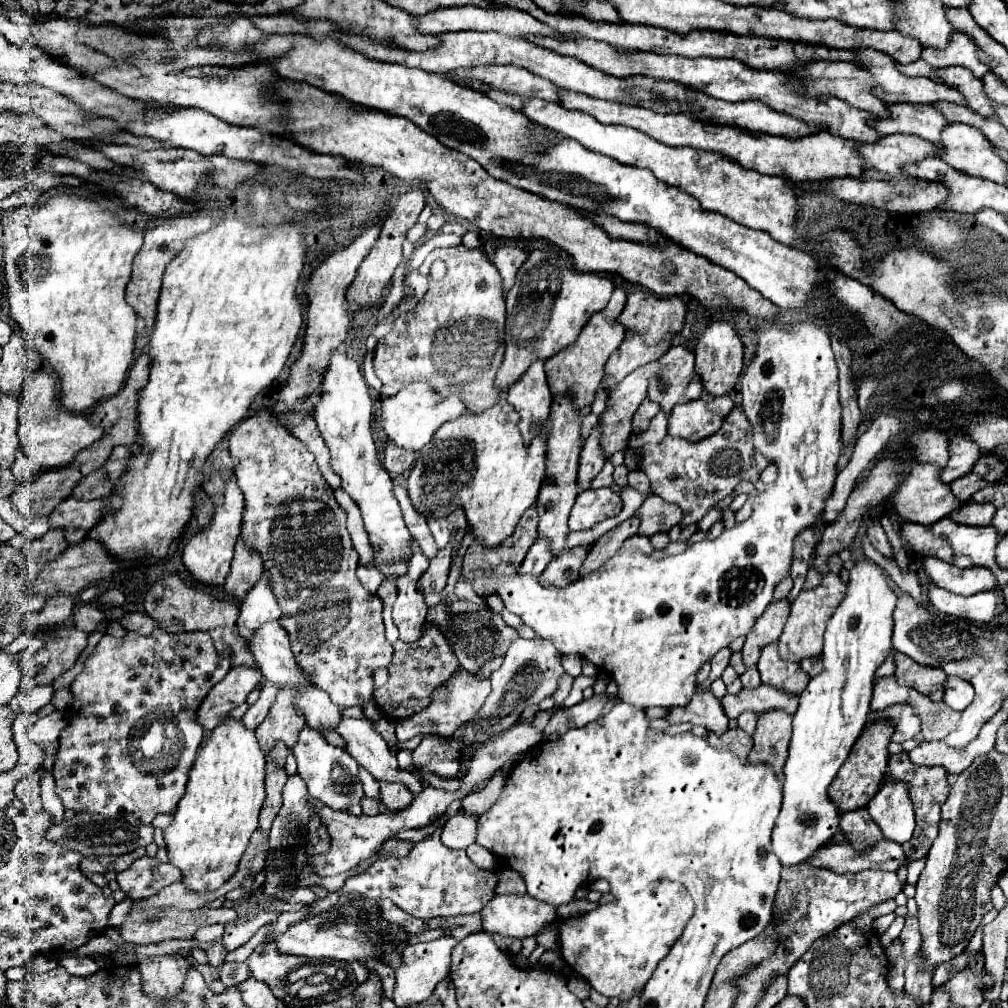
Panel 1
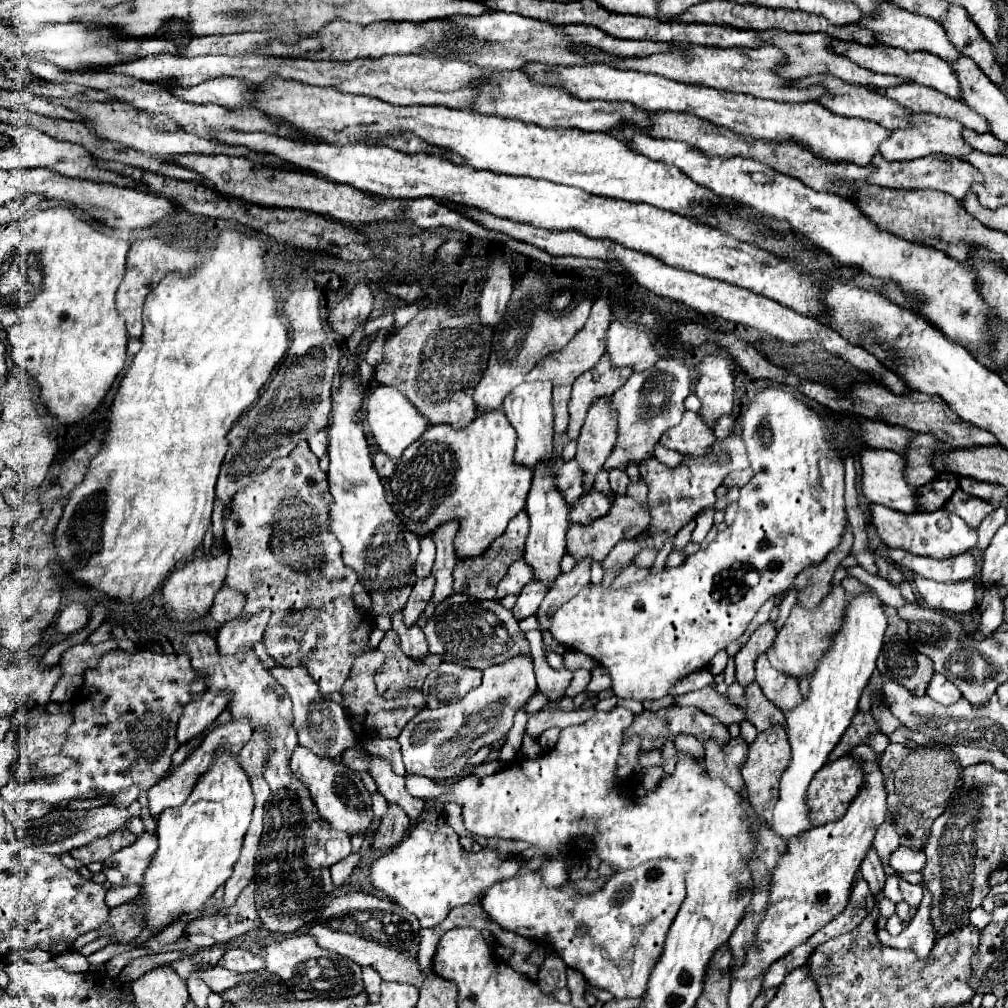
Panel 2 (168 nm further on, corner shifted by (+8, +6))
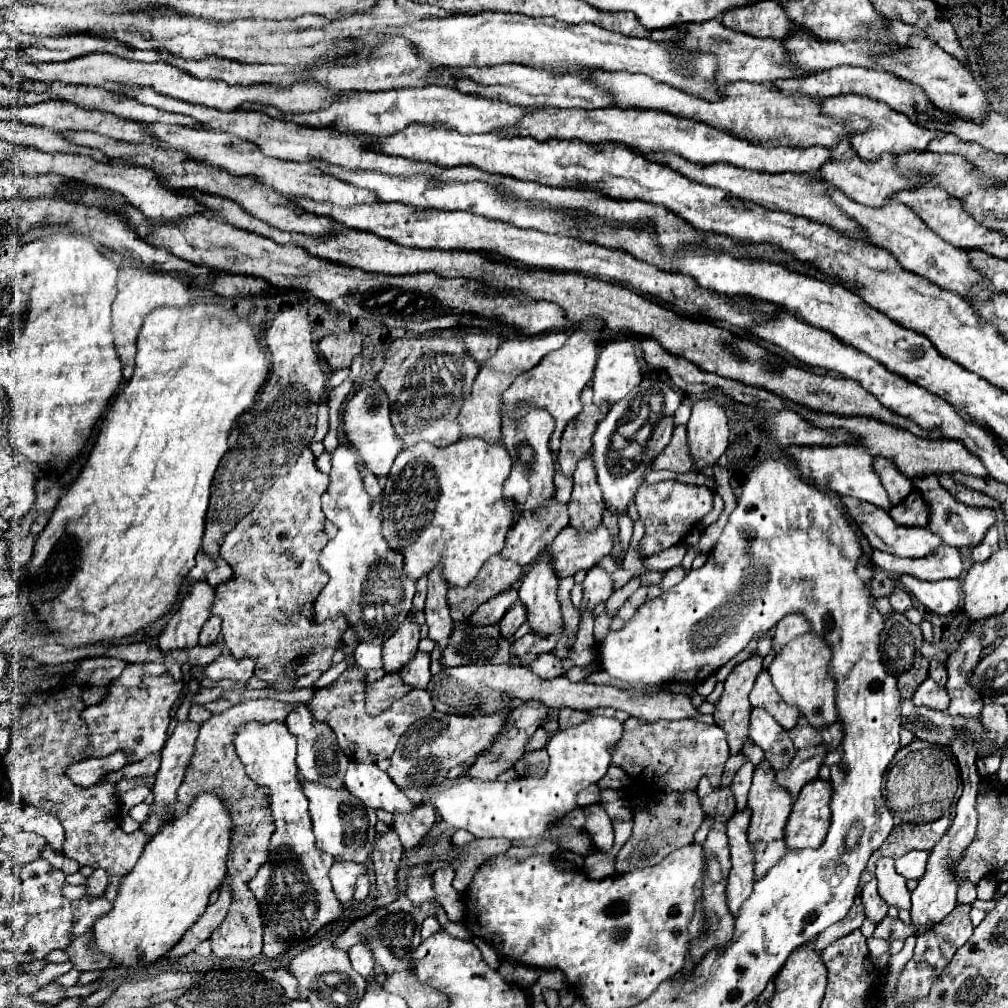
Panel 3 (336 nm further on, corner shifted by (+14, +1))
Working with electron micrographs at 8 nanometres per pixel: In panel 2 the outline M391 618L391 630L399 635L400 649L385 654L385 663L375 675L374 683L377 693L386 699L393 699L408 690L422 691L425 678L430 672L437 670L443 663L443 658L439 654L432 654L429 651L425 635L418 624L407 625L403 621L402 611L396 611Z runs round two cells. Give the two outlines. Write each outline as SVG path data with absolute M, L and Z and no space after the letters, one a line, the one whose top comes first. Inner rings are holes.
M396 611L391 618L391 630L399 635L400 649L413 659L421 659L428 654L429 648L425 635L418 624L407 625L403 621L402 611Z
M401 649L385 654L385 663L375 675L377 693L393 699L408 690L422 691L425 678L443 663L439 654L428 652L424 658L413 659Z

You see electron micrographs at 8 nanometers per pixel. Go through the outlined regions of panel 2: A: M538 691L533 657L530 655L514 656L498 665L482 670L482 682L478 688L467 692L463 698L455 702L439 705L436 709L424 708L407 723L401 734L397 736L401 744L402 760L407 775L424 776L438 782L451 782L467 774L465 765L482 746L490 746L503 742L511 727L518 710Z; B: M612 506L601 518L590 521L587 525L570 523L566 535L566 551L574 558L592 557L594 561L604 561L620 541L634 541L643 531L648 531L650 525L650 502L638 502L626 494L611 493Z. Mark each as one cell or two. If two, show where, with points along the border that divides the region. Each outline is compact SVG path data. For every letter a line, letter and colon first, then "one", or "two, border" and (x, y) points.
A: one
B: one

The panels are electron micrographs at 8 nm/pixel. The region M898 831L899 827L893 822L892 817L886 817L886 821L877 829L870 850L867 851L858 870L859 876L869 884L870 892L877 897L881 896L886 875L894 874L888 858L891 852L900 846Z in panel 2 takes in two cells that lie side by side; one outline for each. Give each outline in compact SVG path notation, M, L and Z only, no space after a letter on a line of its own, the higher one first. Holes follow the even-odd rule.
M886 817L886 821L879 826L875 833L872 846L875 847L875 851L880 856L886 875L894 874L893 869L889 866L888 858L891 852L900 846L900 834L898 833L899 827L893 822L892 817Z
M871 845L870 850L867 851L867 855L861 861L858 873L869 884L870 892L877 897L881 896L883 885L886 882L886 872L874 846Z

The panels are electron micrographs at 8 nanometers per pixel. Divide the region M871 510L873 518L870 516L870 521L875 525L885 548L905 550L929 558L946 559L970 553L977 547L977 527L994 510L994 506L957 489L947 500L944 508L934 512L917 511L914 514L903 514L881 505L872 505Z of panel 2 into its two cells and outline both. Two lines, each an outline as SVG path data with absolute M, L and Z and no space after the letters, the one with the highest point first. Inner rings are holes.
M957 489L951 495L944 507L948 512L962 518L971 529L977 529L983 522L983 519L994 510L994 506L990 502L970 496L970 494L966 494L960 489Z
M872 505L871 510L873 518L870 516L870 521L875 525L885 548L905 550L929 558L946 559L970 553L977 547L977 529L971 529L962 518L948 512L945 507L934 512L917 511L914 514L903 514L881 505Z

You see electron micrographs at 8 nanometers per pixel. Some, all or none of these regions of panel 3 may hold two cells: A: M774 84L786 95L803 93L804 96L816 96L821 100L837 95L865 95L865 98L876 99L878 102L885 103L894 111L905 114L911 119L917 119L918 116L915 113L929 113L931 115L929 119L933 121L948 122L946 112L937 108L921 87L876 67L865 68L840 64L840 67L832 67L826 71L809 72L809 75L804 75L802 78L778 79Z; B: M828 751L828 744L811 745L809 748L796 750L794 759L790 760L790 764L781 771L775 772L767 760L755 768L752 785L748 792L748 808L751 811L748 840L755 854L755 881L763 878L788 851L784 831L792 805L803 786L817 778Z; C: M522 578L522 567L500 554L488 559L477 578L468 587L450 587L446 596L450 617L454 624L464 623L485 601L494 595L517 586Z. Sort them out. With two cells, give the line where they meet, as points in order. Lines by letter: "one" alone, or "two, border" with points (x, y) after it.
A: one
B: two, border (776, 772), (775, 780), (788, 792), (793, 800)
C: one

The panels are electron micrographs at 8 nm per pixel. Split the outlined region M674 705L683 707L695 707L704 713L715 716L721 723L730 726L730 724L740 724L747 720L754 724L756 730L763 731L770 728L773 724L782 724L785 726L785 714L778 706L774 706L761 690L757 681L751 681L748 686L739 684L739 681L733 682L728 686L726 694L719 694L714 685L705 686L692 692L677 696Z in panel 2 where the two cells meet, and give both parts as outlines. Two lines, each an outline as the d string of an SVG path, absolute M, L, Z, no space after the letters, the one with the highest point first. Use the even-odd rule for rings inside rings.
M751 681L748 686L733 682L728 686L726 696L732 704L747 710L746 720L754 724L756 730L766 730L773 724L785 726L785 714L766 698L757 681Z
M714 685L705 686L692 692L677 696L674 705L683 707L695 707L704 713L715 716L721 723L730 726L730 724L740 724L746 720L747 710L742 706L736 706L727 699L726 694L719 694Z

